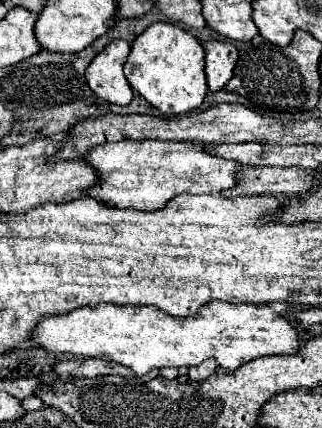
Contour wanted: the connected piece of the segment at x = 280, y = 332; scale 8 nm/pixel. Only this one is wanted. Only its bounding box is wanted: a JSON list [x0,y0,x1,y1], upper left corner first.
[33,300,303,376]

